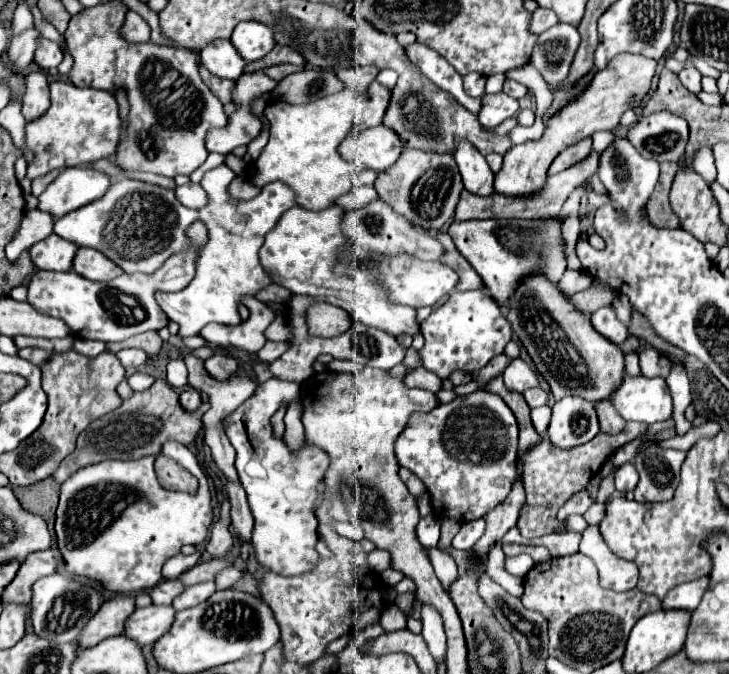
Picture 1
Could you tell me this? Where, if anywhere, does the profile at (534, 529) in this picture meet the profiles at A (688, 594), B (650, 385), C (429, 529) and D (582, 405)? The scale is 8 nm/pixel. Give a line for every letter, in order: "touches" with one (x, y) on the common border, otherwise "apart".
A: apart
B: touches (636, 422)
C: apart
D: touches (570, 447)

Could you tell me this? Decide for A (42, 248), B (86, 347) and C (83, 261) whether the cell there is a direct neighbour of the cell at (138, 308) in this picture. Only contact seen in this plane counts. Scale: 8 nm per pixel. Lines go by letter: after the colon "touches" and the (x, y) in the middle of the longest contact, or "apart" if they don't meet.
A: touches (54, 270)
B: touches (90, 339)
C: touches (96, 281)

